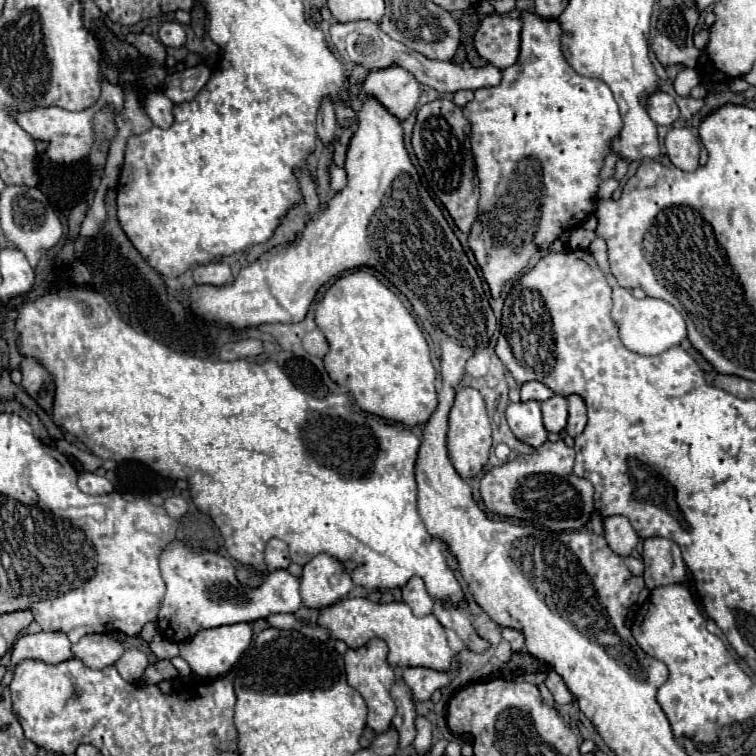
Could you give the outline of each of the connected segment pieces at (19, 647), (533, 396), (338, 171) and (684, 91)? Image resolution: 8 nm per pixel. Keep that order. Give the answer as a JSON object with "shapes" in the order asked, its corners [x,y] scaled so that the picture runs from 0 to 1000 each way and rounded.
{"shapes":[[[[83,835],[70,837],[46,837],[46,840],[30,840],[17,856],[15,877],[22,880],[30,872],[52,872],[65,880],[83,877],[89,872],[97,872],[94,848]]],[[[700,504],[689,512],[689,530],[710,530],[718,533],[724,528],[729,528],[734,520],[729,515],[724,515],[718,507],[713,504]]],[[[435,218],[435,242],[438,242],[438,250],[446,255],[456,247],[459,242],[459,231],[454,226],[454,221],[446,221],[446,218]]],[[[903,91],[903,94],[896,99],[890,115],[893,115],[896,126],[911,128],[911,120],[914,120],[919,112],[925,112],[925,110],[927,110],[927,104],[925,104],[925,97],[922,97],[919,91]]]]}

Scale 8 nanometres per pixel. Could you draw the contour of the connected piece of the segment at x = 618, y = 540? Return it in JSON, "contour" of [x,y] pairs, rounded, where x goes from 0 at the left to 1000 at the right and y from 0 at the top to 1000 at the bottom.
{"contour":[[[813,681],[813,684],[798,687],[798,694],[800,694],[800,713],[816,734],[821,737],[832,734],[837,724],[845,718],[845,708],[837,702],[837,694],[832,692],[832,687]]]}

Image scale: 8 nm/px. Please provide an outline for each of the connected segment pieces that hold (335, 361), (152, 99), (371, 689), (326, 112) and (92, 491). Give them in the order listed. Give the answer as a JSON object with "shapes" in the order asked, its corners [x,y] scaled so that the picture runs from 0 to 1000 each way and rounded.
{"shapes":[[[[472,356],[448,366],[433,382],[425,401],[419,401],[417,427],[435,451],[435,467],[430,470],[430,491],[446,509],[456,512],[470,525],[470,533],[480,544],[544,565],[560,562],[570,552],[570,546],[578,541],[578,493],[567,472],[567,456],[541,409],[493,361],[488,361],[485,356]]],[[[205,120],[205,123],[194,123],[189,128],[189,147],[192,152],[202,160],[202,165],[213,168],[213,171],[221,171],[226,168],[226,142],[231,136],[226,131],[221,131],[213,120]]],[[[491,845],[485,853],[475,856],[475,858],[462,858],[456,864],[456,890],[459,890],[459,903],[472,911],[478,917],[478,922],[485,930],[488,946],[485,946],[485,959],[496,967],[496,970],[507,970],[517,962],[520,946],[522,946],[522,930],[520,922],[515,919],[517,909],[520,909],[520,882],[512,877],[512,866],[515,866],[515,856],[507,845]]],[[[430,126],[430,131],[425,134],[425,142],[422,142],[422,149],[419,149],[419,179],[433,192],[443,181],[443,176],[446,176],[443,136],[435,126]]],[[[107,626],[104,628],[104,647],[115,655],[139,655],[149,649],[149,642],[126,626]]]]}

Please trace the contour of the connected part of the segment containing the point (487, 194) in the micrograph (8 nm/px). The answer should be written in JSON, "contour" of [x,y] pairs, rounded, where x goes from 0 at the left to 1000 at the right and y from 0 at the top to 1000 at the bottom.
{"contour":[[[692,15],[689,17],[689,67],[687,67],[687,78],[684,78],[681,86],[665,91],[663,99],[665,99],[665,104],[663,104],[663,110],[657,115],[631,118],[628,131],[612,142],[612,152],[623,160],[623,200],[626,200],[628,218],[631,218],[631,234],[636,239],[636,245],[634,245],[636,247],[636,263],[634,263],[634,279],[636,279],[634,292],[636,295],[628,295],[628,303],[623,303],[620,327],[628,335],[628,343],[631,343],[631,348],[634,348],[634,353],[639,358],[642,372],[647,374],[647,382],[649,382],[652,393],[660,393],[660,388],[665,385],[665,377],[692,361],[692,356],[697,353],[700,340],[708,335],[708,327],[716,327],[716,321],[718,321],[718,327],[731,321],[750,303],[771,298],[787,282],[787,276],[790,276],[790,253],[792,253],[792,247],[798,242],[798,237],[792,234],[792,226],[795,226],[795,221],[800,216],[800,208],[808,202],[811,184],[821,176],[821,168],[824,168],[824,160],[821,160],[821,152],[819,152],[819,144],[816,144],[816,136],[811,131],[808,118],[798,107],[776,104],[771,99],[763,99],[753,89],[753,83],[750,83],[750,78],[745,73],[745,65],[742,65],[742,33],[739,33],[737,25],[716,25],[716,20],[710,20],[710,17]]]}

